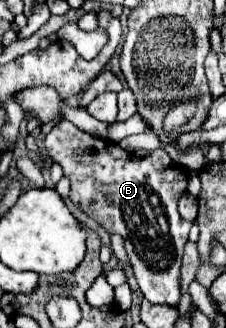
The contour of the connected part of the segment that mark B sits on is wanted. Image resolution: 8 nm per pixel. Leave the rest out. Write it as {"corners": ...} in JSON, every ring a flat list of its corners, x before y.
{"corners":[[69,121,57,123,47,133,45,157,59,163,65,177,69,177,71,201,89,209,93,219,109,233,119,233,123,237,125,251,145,299,177,307,181,299,179,273,183,247,191,227,191,221,185,221,177,211,177,201,187,187,183,167,175,163,165,149,157,149,145,159,117,147,113,141,79,131]]}

